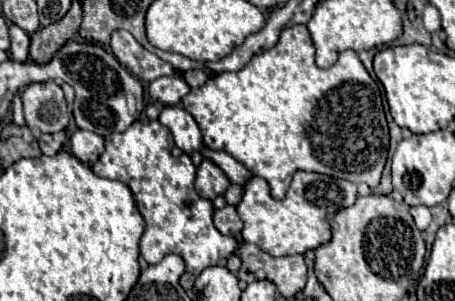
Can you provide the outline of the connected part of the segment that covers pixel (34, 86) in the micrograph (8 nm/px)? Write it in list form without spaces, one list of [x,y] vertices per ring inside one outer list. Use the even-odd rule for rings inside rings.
[[[52,79],[42,83],[30,83],[22,91],[24,101],[24,119],[26,125],[40,133],[64,131],[70,113],[64,99],[64,91]]]

